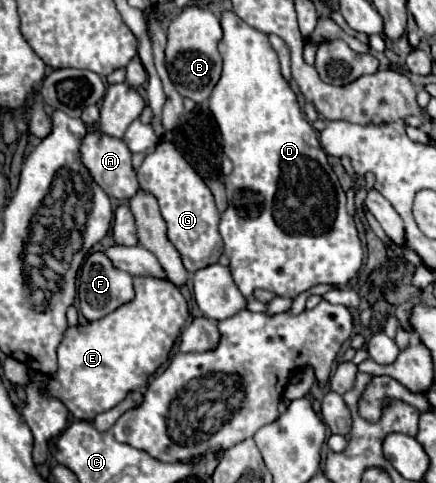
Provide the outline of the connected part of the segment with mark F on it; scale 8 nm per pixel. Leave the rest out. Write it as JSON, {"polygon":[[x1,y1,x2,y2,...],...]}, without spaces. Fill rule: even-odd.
{"polygon":[[90,253,82,267,80,267,80,279,78,279,78,297,80,297,80,311,88,321,98,321,118,309,120,305,134,299,134,287,132,287,132,275,126,271,120,271,112,265,112,261,102,253]]}

